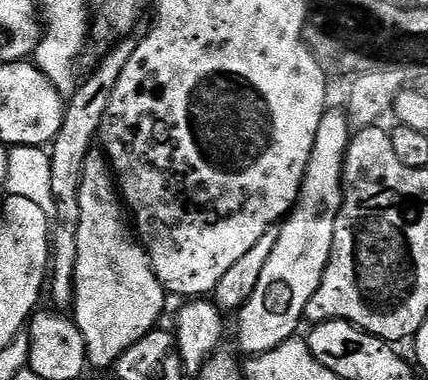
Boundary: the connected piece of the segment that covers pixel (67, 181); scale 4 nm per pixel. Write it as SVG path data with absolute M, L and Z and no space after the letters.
M133 36L121 38L106 53L106 58L90 73L86 82L79 84L66 101L64 123L49 146L48 152L52 163L52 203L54 212L50 217L50 268L48 270L48 297L54 300L53 308L66 311L74 304L74 272L76 271L76 235L80 225L80 183L84 175L84 159L88 159L91 149L95 148L100 137L102 117L108 111L108 99L116 91L120 75L132 59L138 41Z

